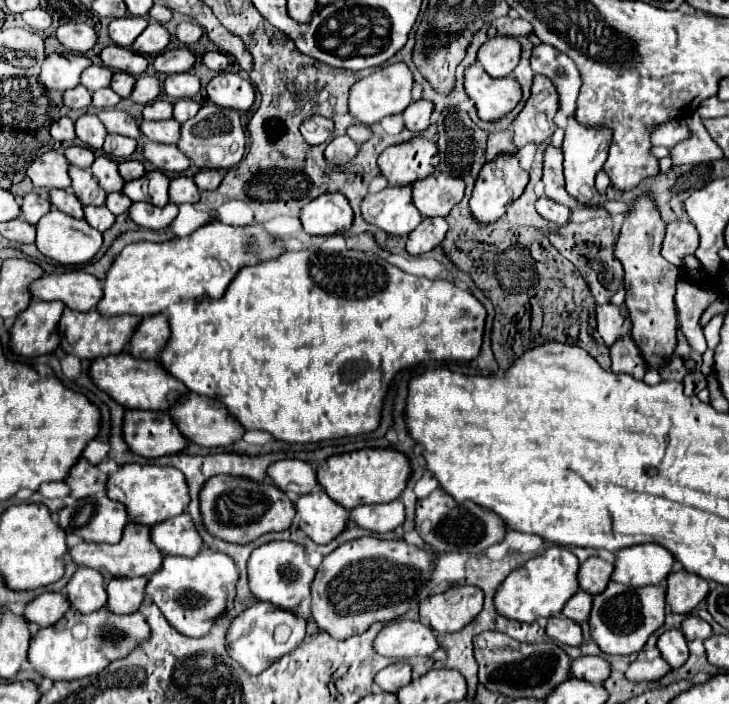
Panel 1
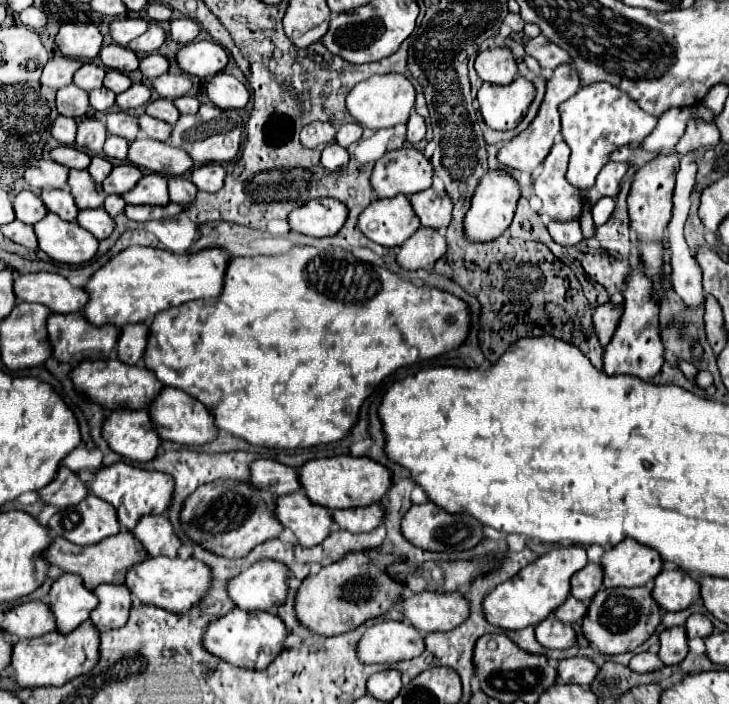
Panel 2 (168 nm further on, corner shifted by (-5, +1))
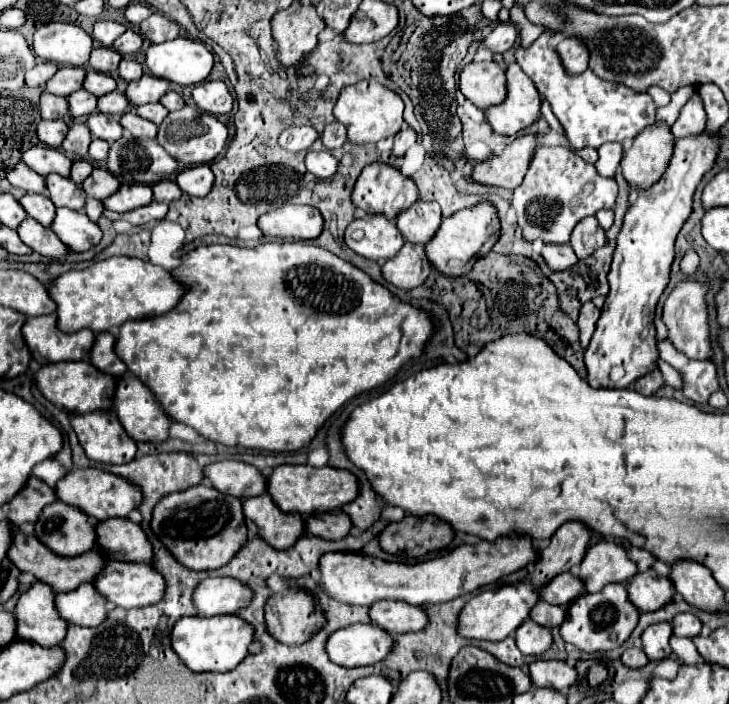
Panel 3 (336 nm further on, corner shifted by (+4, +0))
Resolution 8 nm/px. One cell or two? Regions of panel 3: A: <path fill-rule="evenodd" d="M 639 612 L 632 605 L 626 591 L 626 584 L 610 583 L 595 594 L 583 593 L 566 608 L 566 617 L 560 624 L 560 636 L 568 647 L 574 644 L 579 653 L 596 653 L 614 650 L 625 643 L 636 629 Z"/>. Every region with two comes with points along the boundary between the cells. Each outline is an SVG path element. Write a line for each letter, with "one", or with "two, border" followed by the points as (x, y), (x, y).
A: one

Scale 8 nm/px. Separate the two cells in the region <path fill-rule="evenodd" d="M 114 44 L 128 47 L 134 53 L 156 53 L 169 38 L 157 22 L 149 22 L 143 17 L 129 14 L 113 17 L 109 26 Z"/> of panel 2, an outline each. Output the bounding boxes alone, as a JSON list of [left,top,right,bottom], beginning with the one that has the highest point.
[[109,14,149,47],[127,22,168,53]]

